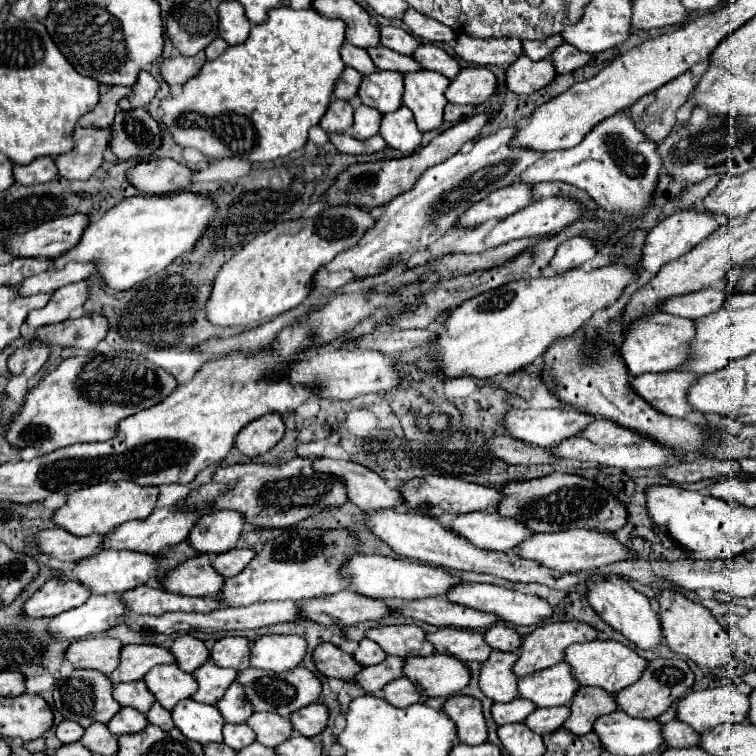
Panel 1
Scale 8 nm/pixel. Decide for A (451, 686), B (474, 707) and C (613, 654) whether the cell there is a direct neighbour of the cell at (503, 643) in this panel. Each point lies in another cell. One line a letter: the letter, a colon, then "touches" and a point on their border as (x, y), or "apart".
A: apart
B: apart
C: apart

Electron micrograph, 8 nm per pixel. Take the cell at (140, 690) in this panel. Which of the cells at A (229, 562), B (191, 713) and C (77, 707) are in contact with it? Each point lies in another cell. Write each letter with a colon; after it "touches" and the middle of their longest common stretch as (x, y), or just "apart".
A: apart
B: apart
C: touches (115, 698)

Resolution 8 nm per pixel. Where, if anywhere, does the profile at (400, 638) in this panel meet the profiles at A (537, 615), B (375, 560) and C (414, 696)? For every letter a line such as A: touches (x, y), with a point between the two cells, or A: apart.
A: apart
B: apart
C: apart

